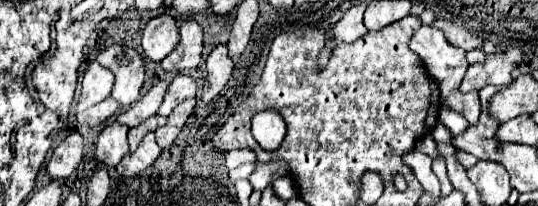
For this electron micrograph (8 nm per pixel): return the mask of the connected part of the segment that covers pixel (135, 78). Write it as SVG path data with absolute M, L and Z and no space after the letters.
M113 44L97 54L97 62L109 68L115 76L115 86L111 96L123 106L131 106L139 98L143 86L143 60L137 50Z

